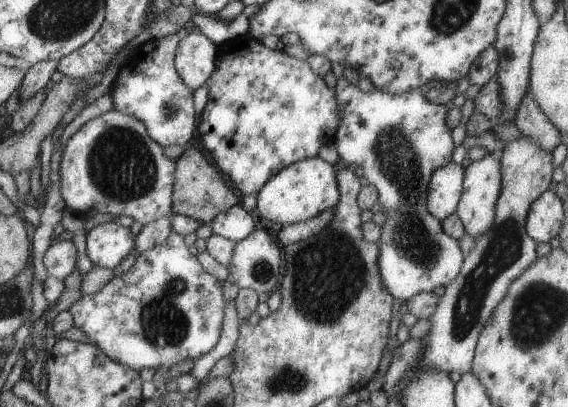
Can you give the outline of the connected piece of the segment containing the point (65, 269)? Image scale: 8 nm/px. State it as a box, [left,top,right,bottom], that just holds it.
[42,240,76,280]

